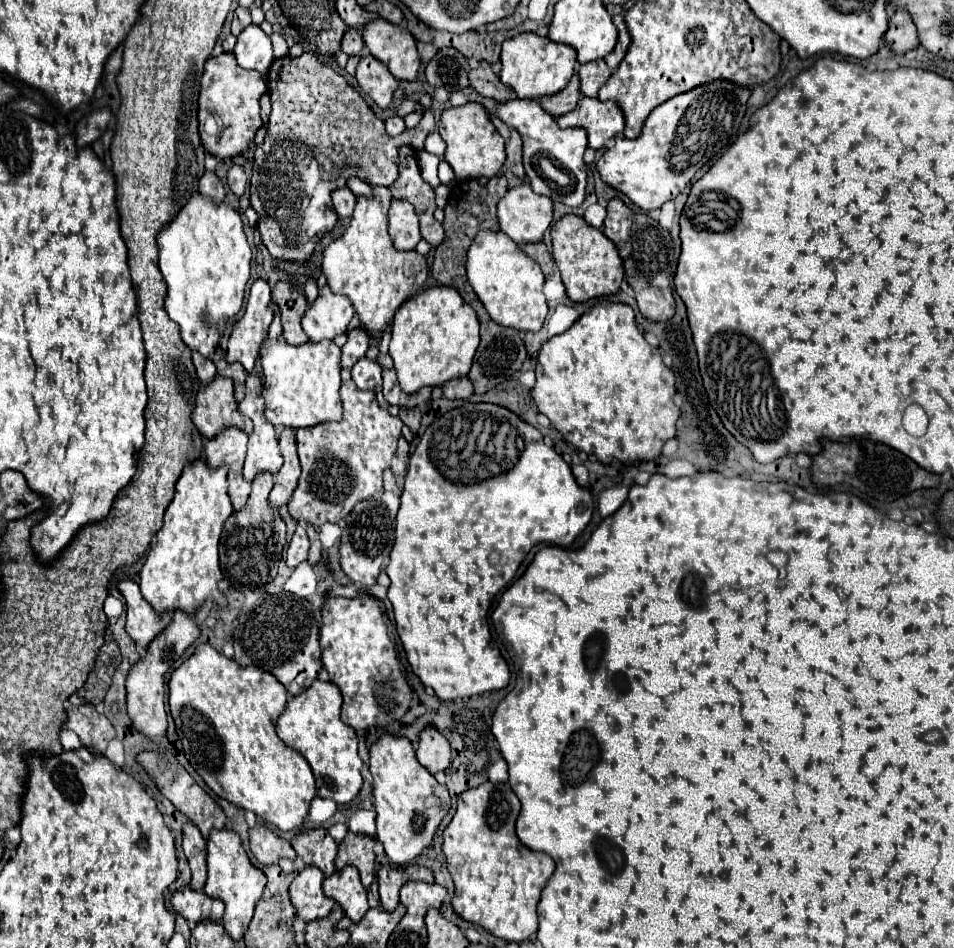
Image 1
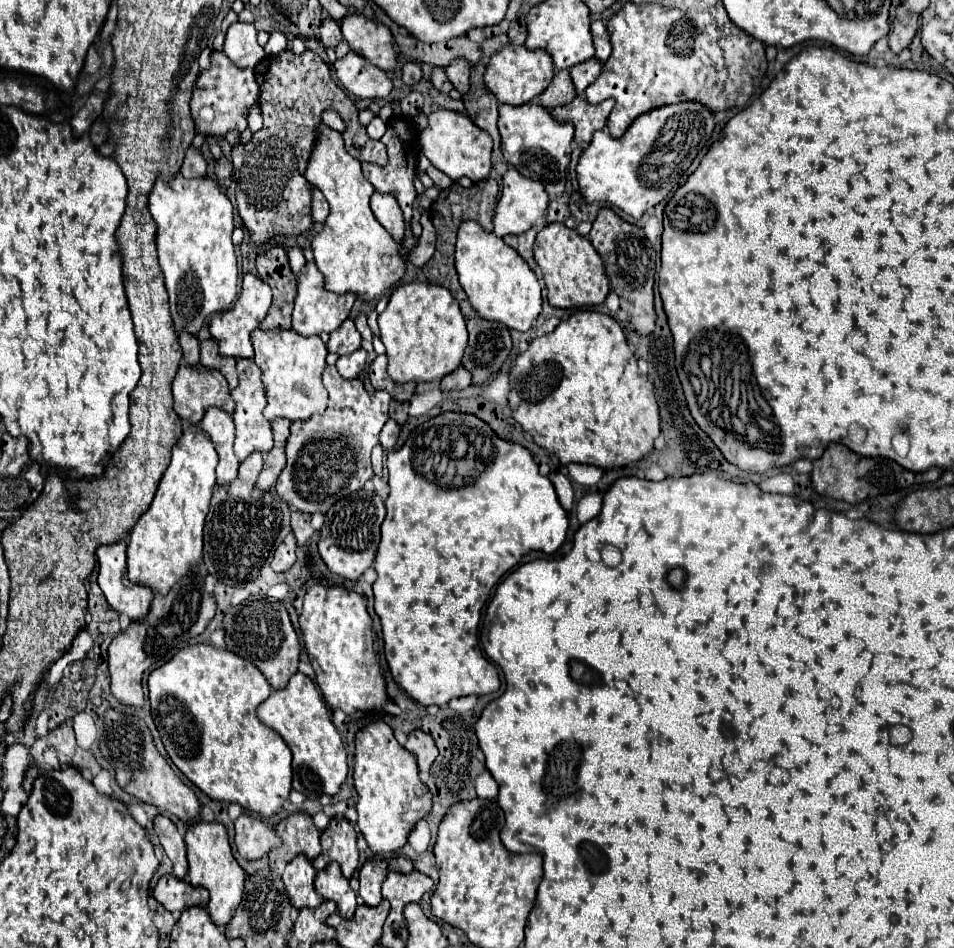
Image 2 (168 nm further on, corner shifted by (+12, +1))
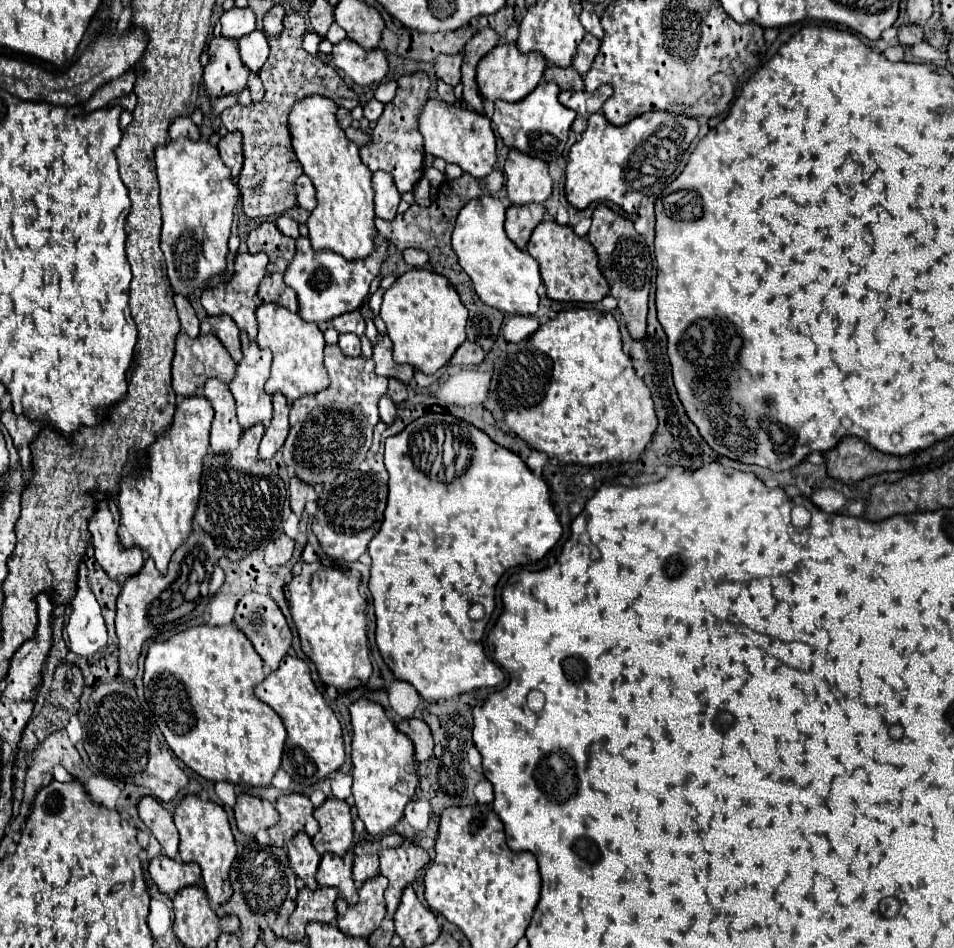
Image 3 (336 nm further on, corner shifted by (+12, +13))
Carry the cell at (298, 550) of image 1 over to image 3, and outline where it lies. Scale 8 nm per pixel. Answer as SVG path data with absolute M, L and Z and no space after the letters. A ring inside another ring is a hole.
M280 535L278 539L270 541L264 549L264 561L266 565L270 567L276 567L276 565L284 565L290 557L292 557L292 549L294 549L294 541L286 535Z

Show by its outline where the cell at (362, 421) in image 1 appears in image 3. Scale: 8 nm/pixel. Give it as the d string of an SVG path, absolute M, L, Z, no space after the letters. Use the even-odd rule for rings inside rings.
M326 345L324 349L324 365L330 375L330 387L308 397L310 401L294 401L290 405L290 433L284 441L282 453L284 461L296 473L304 483L318 485L318 483L328 483L334 481L342 471L356 471L358 465L366 459L366 453L372 443L372 429L380 421L378 417L378 399L382 393L386 393L388 387L388 377L380 377L374 373L374 361L360 355L360 357L346 357L338 345Z

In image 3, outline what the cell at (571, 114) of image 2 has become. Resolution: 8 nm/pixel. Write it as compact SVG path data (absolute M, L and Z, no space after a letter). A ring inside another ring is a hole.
M562 91L560 93L560 103L564 103L564 107L576 111L576 119L572 123L572 131L576 135L584 133L588 117L592 113L600 113L604 101L606 101L606 97L600 91L594 91L594 93L588 93L588 91Z

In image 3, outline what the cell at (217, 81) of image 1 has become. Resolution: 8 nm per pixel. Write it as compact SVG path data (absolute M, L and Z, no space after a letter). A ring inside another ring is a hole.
M214 37L208 45L210 61L204 67L204 83L210 97L240 93L246 87L250 71L244 67L238 41L228 37Z

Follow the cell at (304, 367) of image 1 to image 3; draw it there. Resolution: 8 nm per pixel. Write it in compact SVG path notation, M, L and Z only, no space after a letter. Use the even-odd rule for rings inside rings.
M264 303L256 309L258 317L258 345L272 349L274 361L270 369L270 377L266 381L266 393L272 395L274 391L282 391L288 403L296 401L302 395L312 395L330 385L328 373L324 369L324 337L316 323L304 321L298 313L278 305L278 303Z

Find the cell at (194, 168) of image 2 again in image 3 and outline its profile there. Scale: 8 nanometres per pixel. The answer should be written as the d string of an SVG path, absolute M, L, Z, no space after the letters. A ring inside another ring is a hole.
M178 117L170 123L170 139L178 139L178 137L188 137L192 141L200 139L198 127L192 123L190 117Z

